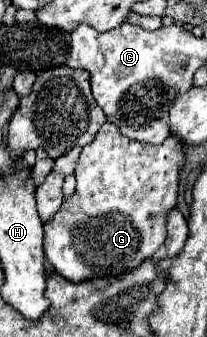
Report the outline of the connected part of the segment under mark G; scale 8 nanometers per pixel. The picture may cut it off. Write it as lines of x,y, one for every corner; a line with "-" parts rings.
106,122
92,144
82,148
76,164
76,192
66,200
50,224
44,224
44,252
52,268
70,282
120,276
150,260
166,238
166,214
176,206
184,148
168,136
160,146
126,140
116,124

